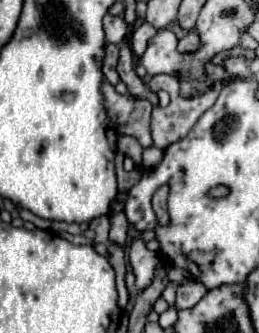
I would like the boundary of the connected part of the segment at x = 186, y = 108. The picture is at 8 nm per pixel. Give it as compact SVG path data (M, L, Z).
M156 74L156 76L152 76L150 82L148 82L150 92L166 90L166 92L170 94L170 104L168 104L166 108L160 106L160 104L156 104L154 110L152 110L152 124L150 124L150 128L152 128L154 146L160 148L160 150L164 150L164 148L168 148L170 144L182 140L182 138L190 132L190 128L196 124L196 120L214 104L214 100L218 98L218 94L220 94L220 90L224 88L224 84L226 84L224 80L216 80L216 82L212 82L212 86L208 86L204 92L200 92L200 94L196 94L196 96L192 96L192 98L184 98L184 96L180 94L180 84L178 84L178 80L176 80L174 76L170 76L170 74Z

